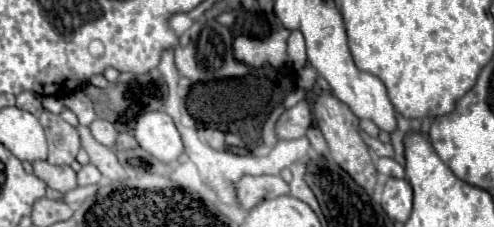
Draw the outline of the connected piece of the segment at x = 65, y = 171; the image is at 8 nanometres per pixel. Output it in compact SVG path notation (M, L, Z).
M36 162L34 164L34 174L46 182L46 186L58 190L58 192L68 192L74 190L76 184L76 172L70 166L52 166L48 162Z

